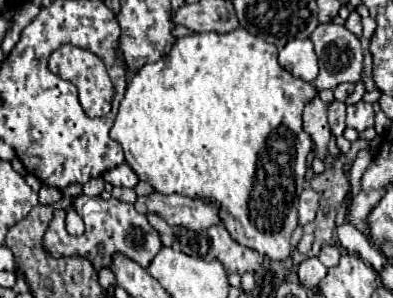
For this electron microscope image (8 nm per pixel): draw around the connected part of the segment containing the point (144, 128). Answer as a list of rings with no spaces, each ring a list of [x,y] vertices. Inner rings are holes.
[[[235,28],[233,32],[219,34],[219,32],[205,32],[205,34],[193,34],[177,38],[171,52],[157,62],[145,64],[137,76],[131,78],[127,84],[127,92],[119,104],[119,112],[115,118],[115,124],[111,128],[111,138],[117,140],[125,152],[127,164],[137,172],[139,180],[149,182],[159,194],[183,194],[189,198],[199,198],[205,202],[211,202],[221,210],[223,226],[229,230],[229,234],[243,246],[253,248],[271,260],[287,260],[291,256],[291,234],[297,226],[297,184],[301,186],[305,176],[305,160],[311,152],[311,138],[301,128],[301,114],[307,102],[311,102],[317,96],[317,88],[309,82],[291,76],[287,70],[281,68],[277,60],[277,46],[267,44],[259,36],[249,34],[245,28]]]

